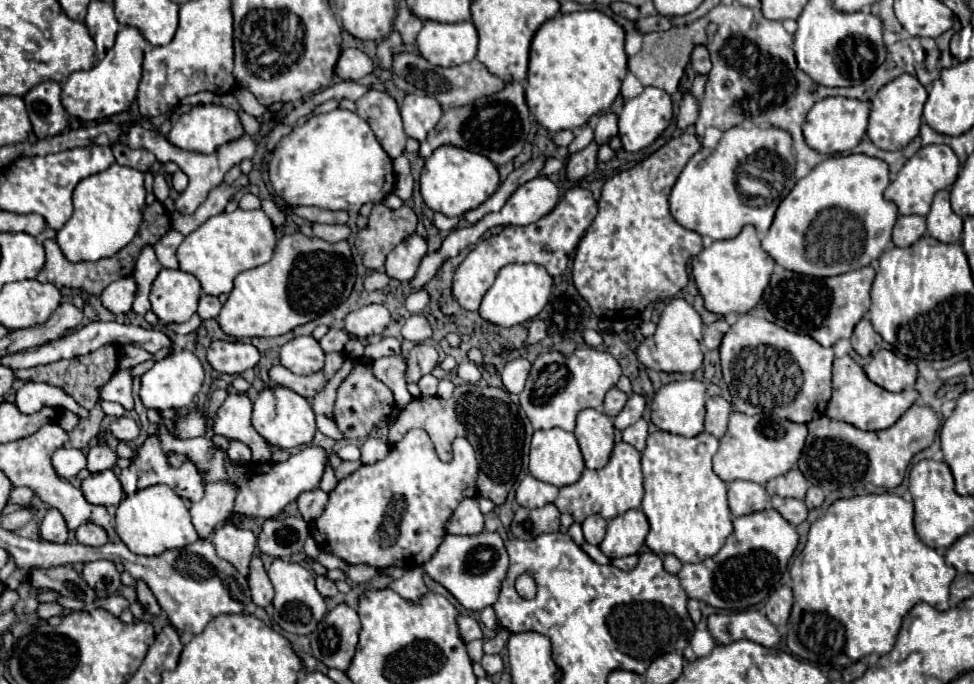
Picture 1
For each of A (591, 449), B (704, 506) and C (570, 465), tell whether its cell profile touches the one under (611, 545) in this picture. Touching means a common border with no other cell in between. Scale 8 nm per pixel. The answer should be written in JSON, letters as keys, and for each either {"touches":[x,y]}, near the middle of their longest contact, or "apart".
{"A":"apart","B":{"touches":[648,524]},"C":"apart"}

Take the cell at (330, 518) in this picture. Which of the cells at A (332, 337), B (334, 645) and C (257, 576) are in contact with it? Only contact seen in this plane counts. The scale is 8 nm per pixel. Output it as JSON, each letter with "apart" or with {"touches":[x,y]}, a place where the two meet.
{"A":"apart","B":"apart","C":"apart"}

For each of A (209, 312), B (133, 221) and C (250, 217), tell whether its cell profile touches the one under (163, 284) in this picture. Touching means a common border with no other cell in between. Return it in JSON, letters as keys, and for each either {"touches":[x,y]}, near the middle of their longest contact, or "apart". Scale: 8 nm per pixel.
{"A":{"touches":[198,302]},"B":"apart","C":{"touches":[194,276]}}

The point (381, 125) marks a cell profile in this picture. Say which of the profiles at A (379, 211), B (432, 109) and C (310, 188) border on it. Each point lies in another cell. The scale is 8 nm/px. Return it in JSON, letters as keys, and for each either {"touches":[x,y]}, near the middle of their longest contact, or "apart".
{"A":"apart","B":{"touches":[402,123]},"C":{"touches":[374,134]}}

